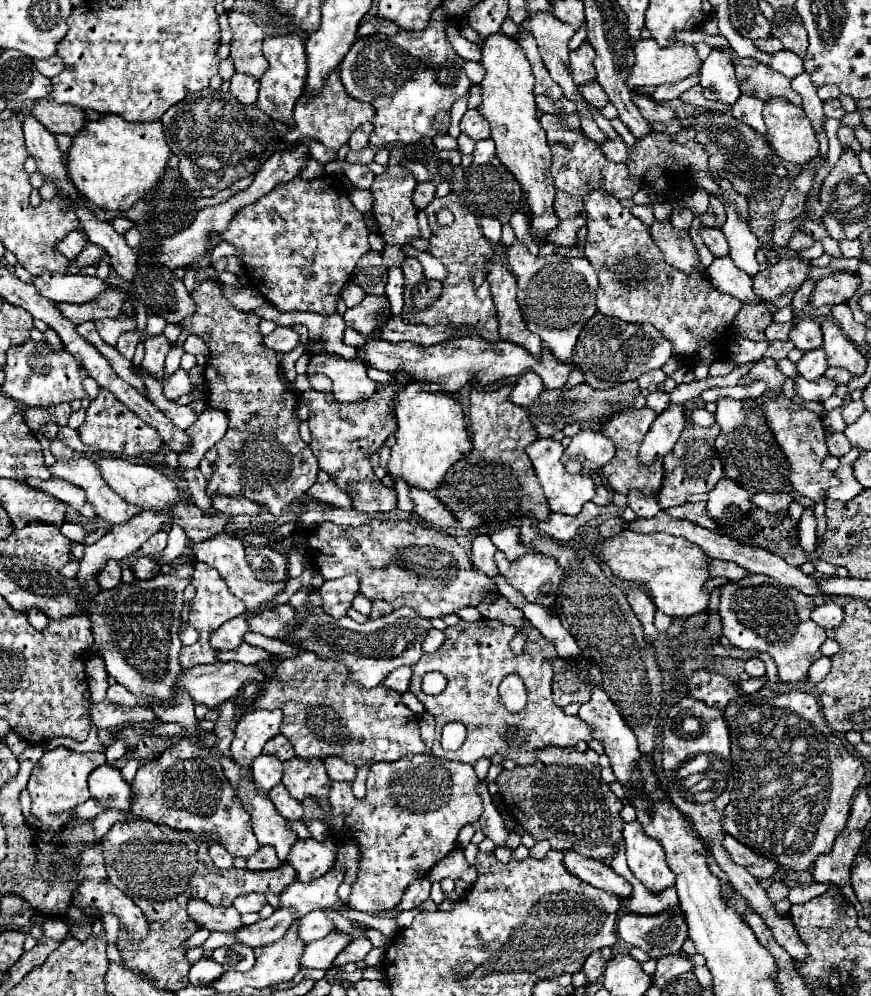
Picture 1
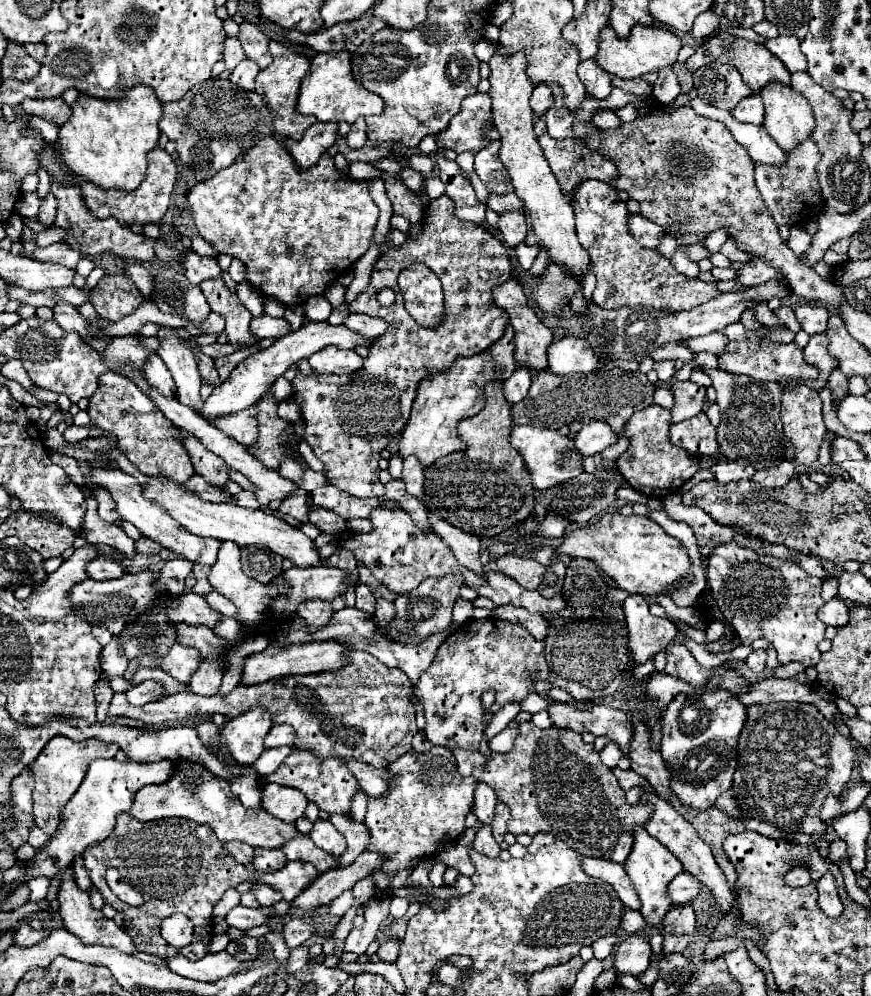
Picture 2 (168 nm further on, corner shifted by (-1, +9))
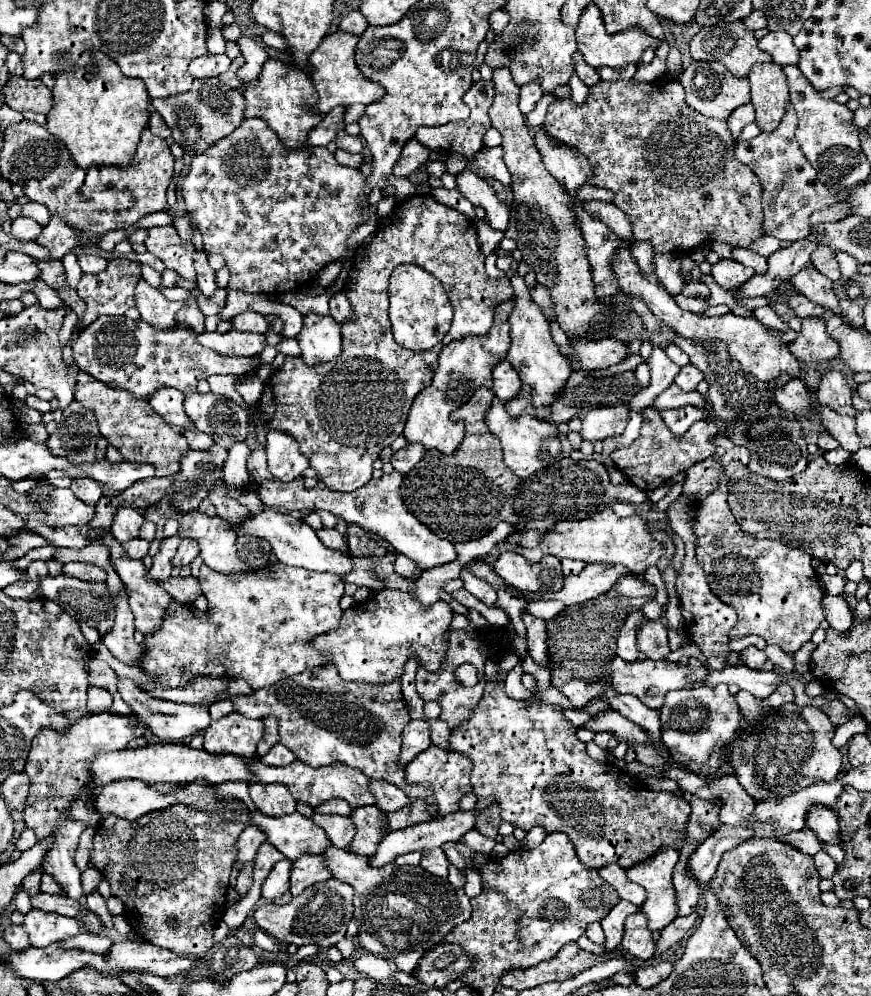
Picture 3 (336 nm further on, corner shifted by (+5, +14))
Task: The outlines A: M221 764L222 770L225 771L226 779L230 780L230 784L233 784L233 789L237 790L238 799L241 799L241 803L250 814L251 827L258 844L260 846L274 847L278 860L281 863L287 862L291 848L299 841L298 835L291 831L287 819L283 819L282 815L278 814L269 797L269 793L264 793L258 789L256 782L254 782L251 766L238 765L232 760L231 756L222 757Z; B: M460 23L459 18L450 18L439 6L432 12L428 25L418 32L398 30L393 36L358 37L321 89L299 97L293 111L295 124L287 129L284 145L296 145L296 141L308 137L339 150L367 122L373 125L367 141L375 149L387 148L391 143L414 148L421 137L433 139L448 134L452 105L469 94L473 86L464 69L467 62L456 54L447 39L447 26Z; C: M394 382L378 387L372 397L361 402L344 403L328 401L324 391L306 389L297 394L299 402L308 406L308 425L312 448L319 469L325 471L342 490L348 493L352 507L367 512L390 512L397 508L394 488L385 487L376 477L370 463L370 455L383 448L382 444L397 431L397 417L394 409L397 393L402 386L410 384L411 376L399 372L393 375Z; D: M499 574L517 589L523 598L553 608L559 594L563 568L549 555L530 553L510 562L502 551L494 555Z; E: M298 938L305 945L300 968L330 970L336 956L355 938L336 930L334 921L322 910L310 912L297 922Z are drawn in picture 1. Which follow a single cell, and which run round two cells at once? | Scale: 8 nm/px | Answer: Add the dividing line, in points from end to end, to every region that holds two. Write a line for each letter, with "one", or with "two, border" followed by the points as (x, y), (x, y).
A: one
B: two, border (338, 70), (344, 89), (353, 98), (373, 107), (375, 112), (372, 121)
C: one
D: one
E: two, border (335, 930), (309, 942), (305, 946)

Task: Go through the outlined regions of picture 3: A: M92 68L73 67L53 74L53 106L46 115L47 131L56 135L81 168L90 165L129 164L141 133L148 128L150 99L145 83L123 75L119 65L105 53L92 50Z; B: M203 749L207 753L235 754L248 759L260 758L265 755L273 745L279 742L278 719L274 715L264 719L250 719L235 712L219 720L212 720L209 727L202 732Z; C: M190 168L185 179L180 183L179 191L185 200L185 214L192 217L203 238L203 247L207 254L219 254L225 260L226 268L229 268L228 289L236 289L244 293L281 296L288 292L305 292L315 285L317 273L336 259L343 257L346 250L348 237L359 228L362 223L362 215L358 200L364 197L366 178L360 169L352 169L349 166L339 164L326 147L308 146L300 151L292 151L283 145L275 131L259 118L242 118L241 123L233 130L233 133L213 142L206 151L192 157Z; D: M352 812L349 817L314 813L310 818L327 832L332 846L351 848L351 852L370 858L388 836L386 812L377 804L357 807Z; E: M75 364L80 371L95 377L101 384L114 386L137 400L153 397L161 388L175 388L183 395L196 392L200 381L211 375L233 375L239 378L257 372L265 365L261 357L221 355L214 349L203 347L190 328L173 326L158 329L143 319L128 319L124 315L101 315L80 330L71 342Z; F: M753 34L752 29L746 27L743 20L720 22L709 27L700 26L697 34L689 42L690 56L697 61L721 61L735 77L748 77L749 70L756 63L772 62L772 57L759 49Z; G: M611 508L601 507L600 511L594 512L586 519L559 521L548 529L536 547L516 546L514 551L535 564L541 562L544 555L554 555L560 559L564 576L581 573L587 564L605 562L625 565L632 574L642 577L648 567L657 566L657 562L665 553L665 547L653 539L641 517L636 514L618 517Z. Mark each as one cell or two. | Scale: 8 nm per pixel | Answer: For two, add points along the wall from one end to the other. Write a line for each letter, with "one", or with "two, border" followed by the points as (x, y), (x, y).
A: one
B: two, border (262, 719), (263, 733), (256, 744), (256, 757)
C: one
D: two, border (350, 816), (354, 824), (355, 833), (348, 847)
E: one
F: one
G: two, border (560, 559), (563, 557), (580, 559), (587, 563)

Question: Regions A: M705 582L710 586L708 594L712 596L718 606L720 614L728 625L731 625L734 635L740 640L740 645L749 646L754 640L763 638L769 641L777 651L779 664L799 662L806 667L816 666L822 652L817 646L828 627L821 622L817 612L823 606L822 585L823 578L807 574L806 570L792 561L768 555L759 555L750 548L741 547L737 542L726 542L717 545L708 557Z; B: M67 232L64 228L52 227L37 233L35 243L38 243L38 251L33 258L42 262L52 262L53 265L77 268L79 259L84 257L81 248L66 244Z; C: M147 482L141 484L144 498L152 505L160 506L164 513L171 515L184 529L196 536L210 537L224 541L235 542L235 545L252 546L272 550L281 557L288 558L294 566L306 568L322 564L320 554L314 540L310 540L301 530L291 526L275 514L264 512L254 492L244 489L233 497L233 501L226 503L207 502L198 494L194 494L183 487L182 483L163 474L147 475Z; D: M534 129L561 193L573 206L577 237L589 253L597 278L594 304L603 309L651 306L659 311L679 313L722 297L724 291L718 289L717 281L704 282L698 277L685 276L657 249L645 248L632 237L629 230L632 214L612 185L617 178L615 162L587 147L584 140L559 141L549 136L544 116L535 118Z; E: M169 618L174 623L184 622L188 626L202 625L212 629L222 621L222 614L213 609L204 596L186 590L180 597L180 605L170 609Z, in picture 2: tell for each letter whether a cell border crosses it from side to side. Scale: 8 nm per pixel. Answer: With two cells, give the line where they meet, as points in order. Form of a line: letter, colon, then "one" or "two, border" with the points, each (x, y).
A: one
B: two, border (65, 242), (59, 241), (38, 247)
C: two, border (233, 501), (241, 506), (259, 508)
D: two, border (611, 183), (595, 178), (586, 179), (574, 191), (572, 204)
E: one

